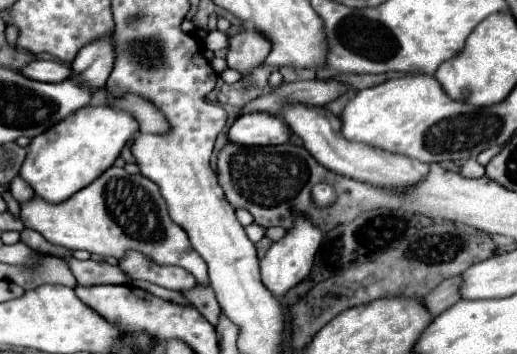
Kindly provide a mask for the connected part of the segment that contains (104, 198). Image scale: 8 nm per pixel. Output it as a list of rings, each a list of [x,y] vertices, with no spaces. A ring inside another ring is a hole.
[[[119,167],[107,169],[101,177],[97,177],[97,181],[77,191],[65,203],[53,205],[35,197],[29,205],[21,205],[21,221],[25,227],[39,231],[49,243],[65,249],[85,249],[93,255],[115,257],[117,261],[127,251],[141,251],[155,265],[183,267],[195,275],[197,283],[209,283],[205,261],[191,247],[187,233],[169,217],[169,209],[159,187],[147,177],[129,175]]]

